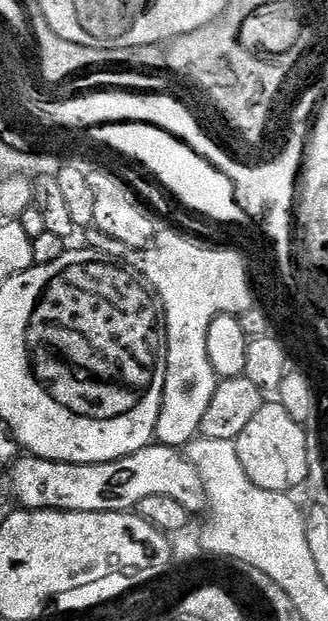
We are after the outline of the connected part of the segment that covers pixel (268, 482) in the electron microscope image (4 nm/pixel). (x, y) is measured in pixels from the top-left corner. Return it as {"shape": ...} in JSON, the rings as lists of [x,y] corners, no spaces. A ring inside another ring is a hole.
{"shape":[[[264,403],[260,407],[256,419],[252,419],[252,423],[248,423],[248,427],[244,427],[244,431],[240,431],[236,444],[240,455],[240,463],[244,463],[244,471],[248,471],[248,479],[252,479],[252,483],[256,483],[256,487],[264,487],[264,491],[290,493],[295,491],[294,489],[300,488],[302,484],[305,486],[308,481],[307,430],[300,423],[296,423],[296,419],[292,419],[292,415],[288,415],[288,411],[284,411],[284,407],[280,403],[273,404]]]}

